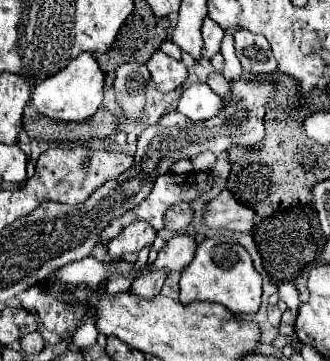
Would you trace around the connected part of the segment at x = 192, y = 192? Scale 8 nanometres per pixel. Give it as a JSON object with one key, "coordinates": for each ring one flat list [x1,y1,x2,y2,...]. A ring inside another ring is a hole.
{"coordinates":[[191,172,191,174,161,174,155,178,155,184,151,193,147,196,140,205,134,209,126,212,124,215,114,218,110,224,104,228,101,233,100,243,105,246,109,240,116,237,123,228,126,228,134,221,147,220,151,222,157,230,163,230,165,228,165,212,173,206,173,204,179,204,179,202,193,202,195,198,199,198,201,194,205,194,207,190,213,188,213,172,207,176,207,172]]}

